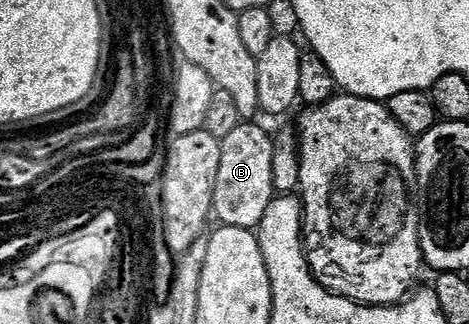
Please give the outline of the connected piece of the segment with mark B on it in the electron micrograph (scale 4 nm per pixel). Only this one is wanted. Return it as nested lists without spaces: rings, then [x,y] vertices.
[[[242,123],[221,141],[219,151],[219,171],[215,174],[215,195],[213,196],[213,217],[221,220],[226,230],[253,231],[259,223],[263,223],[263,214],[271,207],[274,199],[275,179],[271,179],[271,151],[273,139],[270,130],[265,130],[257,123]]]

